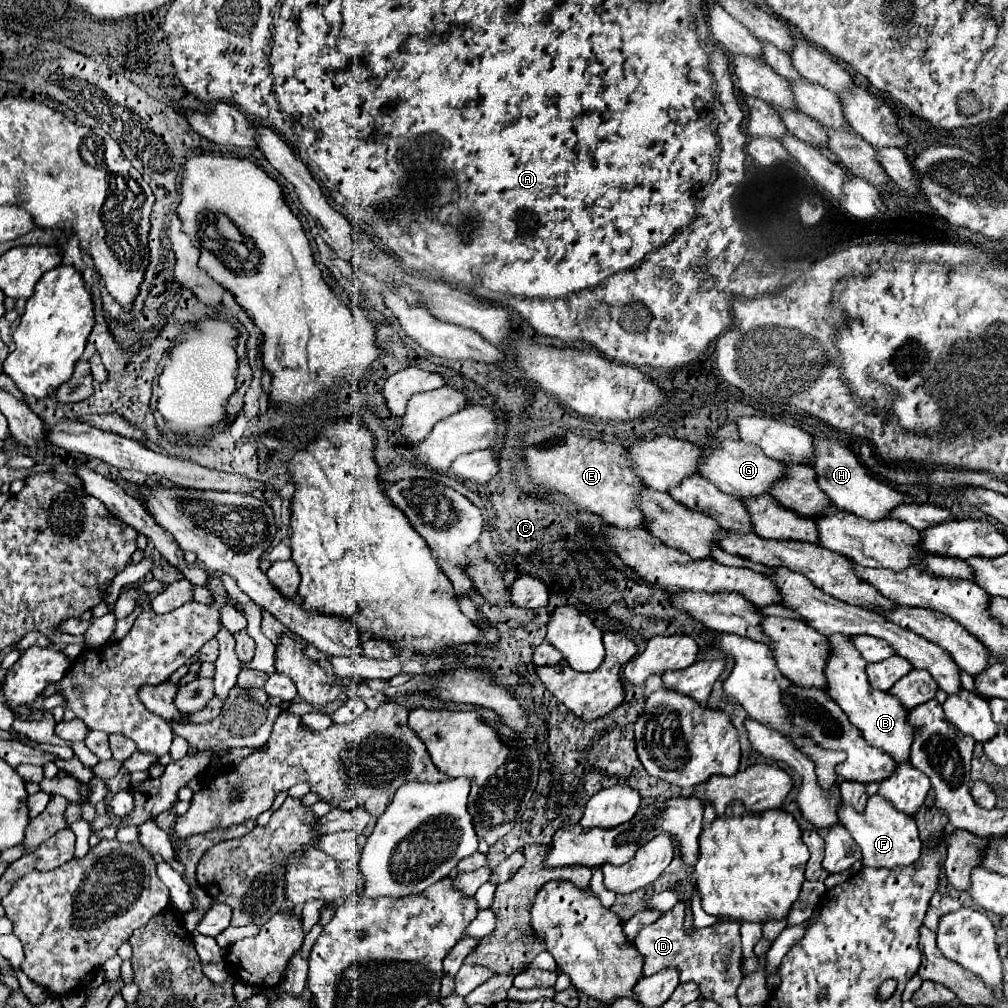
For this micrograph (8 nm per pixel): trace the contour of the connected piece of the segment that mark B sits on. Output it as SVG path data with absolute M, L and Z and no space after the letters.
M841 633L835 635L835 639L829 637L829 659L825 663L825 677L827 677L827 693L829 697L845 709L849 721L861 731L863 739L889 753L897 763L909 761L909 747L913 743L913 729L907 723L907 711L901 707L901 703L885 693L877 691L869 685L867 673L865 673L865 661L857 655L857 649L849 637L841 637Z

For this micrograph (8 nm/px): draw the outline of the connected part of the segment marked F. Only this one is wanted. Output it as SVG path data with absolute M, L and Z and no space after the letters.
M873 795L867 801L867 809L863 813L857 813L849 805L839 805L837 813L839 813L839 823L845 825L845 829L861 847L865 867L877 867L877 869L907 867L917 863L917 859L921 857L921 841L919 841L919 831L913 817L893 809L893 805L883 801L879 795Z

